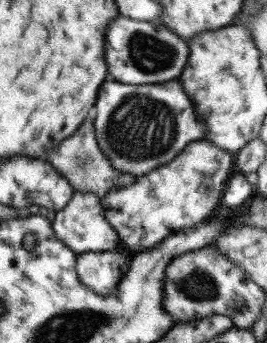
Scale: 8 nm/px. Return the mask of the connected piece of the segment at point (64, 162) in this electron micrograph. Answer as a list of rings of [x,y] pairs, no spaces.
[[[77,130],[77,134],[72,134],[71,138],[65,138],[55,148],[49,149],[44,158],[69,180],[74,191],[83,192],[83,194],[93,192],[100,199],[107,192],[117,190],[119,186],[124,186],[125,183],[131,183],[137,179],[136,176],[119,171],[111,165],[109,157],[99,147],[93,130]]]

